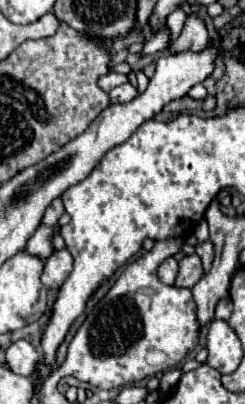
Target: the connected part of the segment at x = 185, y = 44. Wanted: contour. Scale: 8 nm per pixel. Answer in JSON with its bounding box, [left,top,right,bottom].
[169,16,207,54]

